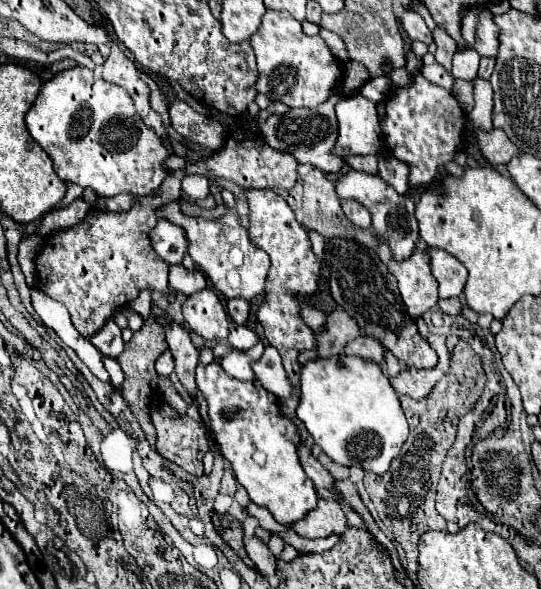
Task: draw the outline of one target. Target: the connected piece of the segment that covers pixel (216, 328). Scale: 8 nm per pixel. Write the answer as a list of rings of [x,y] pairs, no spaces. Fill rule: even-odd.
[[[209,288],[191,294],[183,304],[183,316],[191,330],[209,340],[225,340],[229,336],[229,316],[223,300]]]

